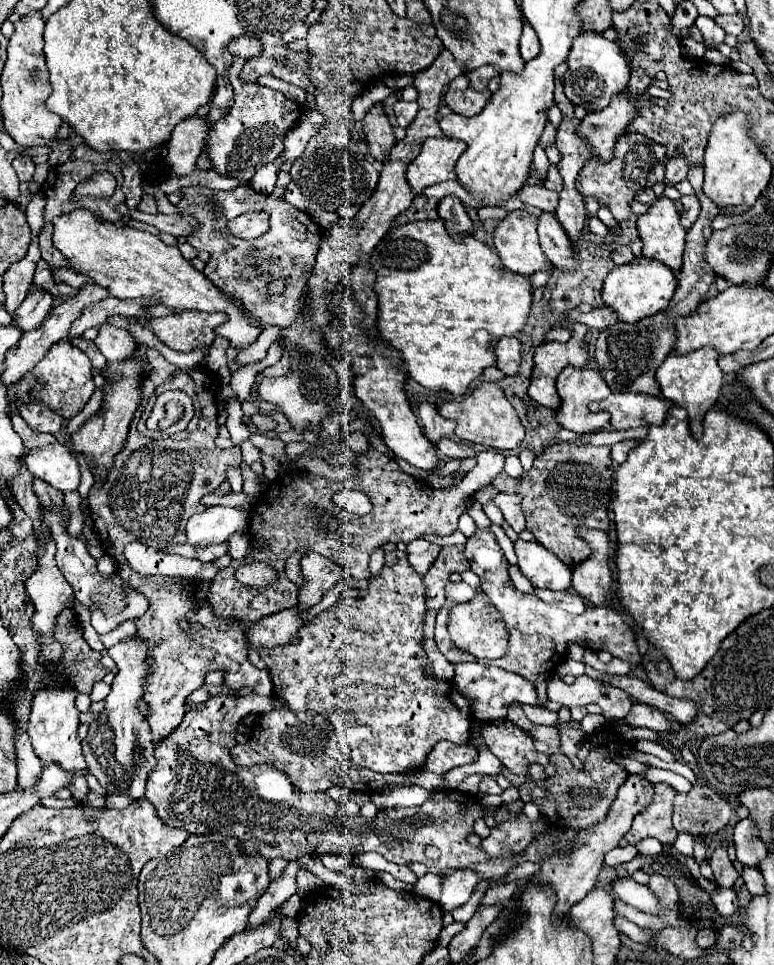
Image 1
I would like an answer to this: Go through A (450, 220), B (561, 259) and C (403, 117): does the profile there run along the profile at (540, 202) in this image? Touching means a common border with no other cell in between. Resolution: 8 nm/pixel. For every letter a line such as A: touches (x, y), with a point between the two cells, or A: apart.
A: apart
B: touches (548, 211)
C: apart

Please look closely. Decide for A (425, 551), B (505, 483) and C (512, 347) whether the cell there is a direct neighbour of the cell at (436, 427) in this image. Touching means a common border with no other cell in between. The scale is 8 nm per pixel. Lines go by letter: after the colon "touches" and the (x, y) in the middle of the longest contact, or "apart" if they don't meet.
A: apart
B: apart
C: apart

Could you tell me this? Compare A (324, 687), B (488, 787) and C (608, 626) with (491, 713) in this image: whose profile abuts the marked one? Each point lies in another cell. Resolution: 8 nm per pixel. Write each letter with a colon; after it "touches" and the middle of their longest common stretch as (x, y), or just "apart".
A: touches (465, 697)
B: apart
C: touches (516, 673)

